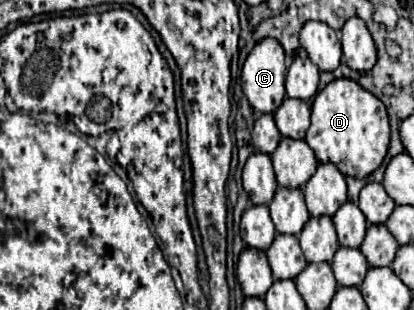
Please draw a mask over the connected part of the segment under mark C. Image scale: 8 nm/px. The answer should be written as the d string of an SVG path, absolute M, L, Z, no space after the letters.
M265 37L261 41L255 43L255 47L251 49L251 53L245 59L243 71L241 71L241 85L243 85L243 93L249 99L249 105L257 111L257 113L273 113L279 103L285 99L285 51L281 47L281 43L273 37Z

